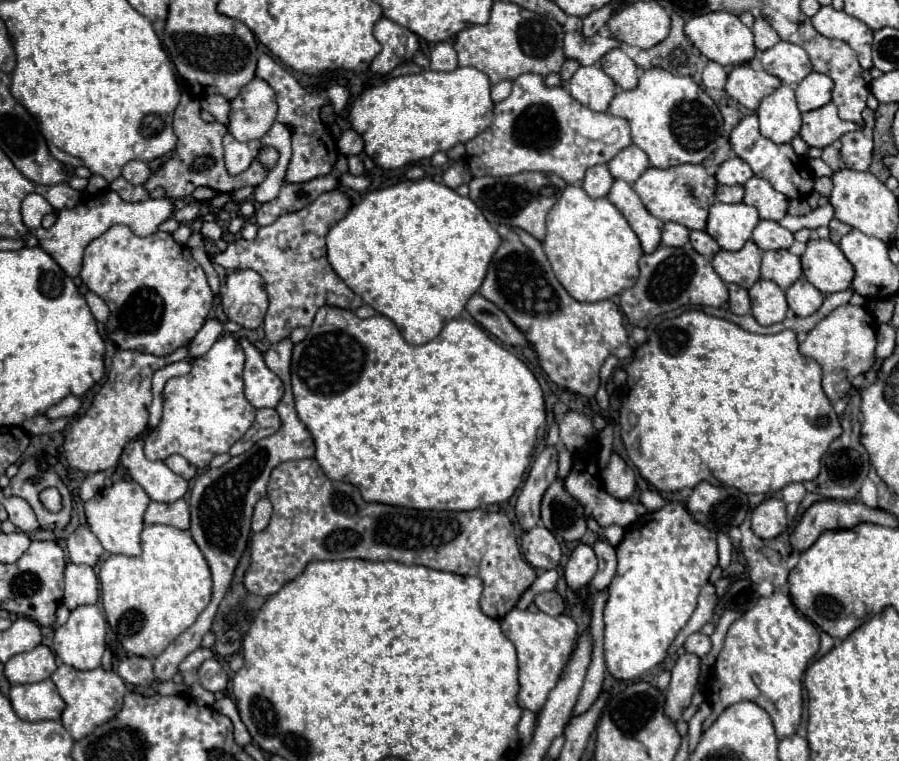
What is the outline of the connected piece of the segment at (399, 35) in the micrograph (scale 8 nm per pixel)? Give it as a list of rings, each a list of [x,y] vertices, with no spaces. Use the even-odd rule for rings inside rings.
[[[381,18],[375,24],[373,36],[383,46],[383,50],[371,62],[371,72],[373,74],[385,76],[391,70],[395,70],[397,66],[401,66],[405,62],[411,62],[415,52],[421,50],[419,38],[409,28],[397,24],[389,18]]]

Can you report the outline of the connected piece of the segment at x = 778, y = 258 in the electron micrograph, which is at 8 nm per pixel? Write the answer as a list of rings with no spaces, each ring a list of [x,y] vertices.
[[[775,250],[763,254],[761,278],[775,282],[781,290],[787,290],[801,274],[803,272],[799,256],[791,254],[789,250]]]

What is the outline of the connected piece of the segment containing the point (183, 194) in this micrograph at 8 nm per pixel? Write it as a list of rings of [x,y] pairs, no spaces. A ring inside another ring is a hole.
[[[189,94],[181,96],[181,102],[175,110],[175,118],[173,118],[173,130],[177,136],[177,146],[173,156],[159,166],[157,172],[153,172],[149,176],[149,180],[145,182],[145,190],[151,192],[157,186],[161,186],[167,194],[167,198],[177,200],[177,198],[189,198],[191,192],[199,186],[209,186],[215,192],[235,192],[239,188],[245,186],[259,186],[265,180],[265,166],[255,160],[243,174],[239,176],[229,176],[225,172],[225,164],[223,164],[223,146],[221,140],[225,136],[225,124],[221,122],[205,122],[201,118],[201,108],[199,108],[199,100],[191,98]]]

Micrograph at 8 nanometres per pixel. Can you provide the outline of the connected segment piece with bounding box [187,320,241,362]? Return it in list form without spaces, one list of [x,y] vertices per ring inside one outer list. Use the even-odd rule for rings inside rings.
[[[207,320],[207,322],[203,324],[203,328],[199,330],[199,334],[191,340],[187,360],[193,362],[195,358],[203,356],[203,354],[215,344],[215,340],[219,338],[219,334],[223,334],[223,332],[237,332],[239,328],[241,328],[241,326],[235,324],[235,322],[221,324],[221,322],[217,322],[217,320]]]

